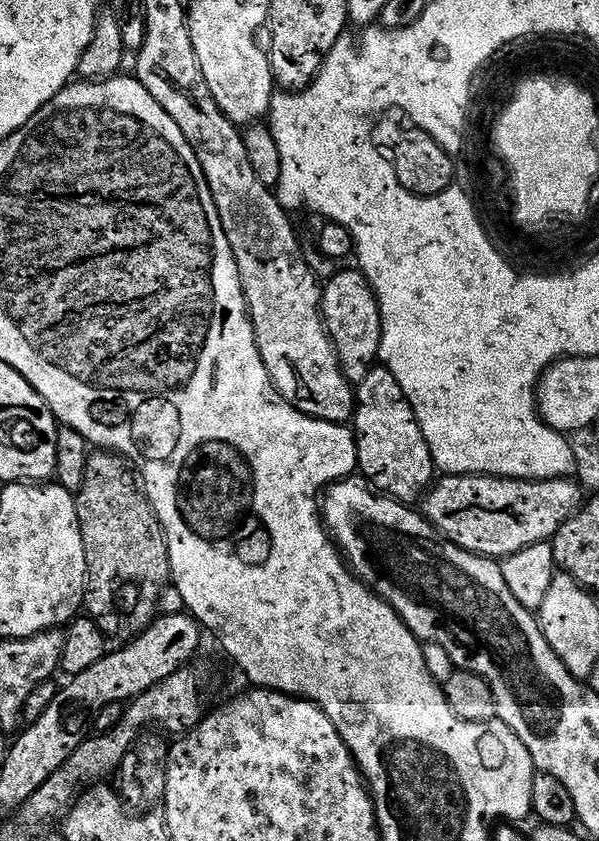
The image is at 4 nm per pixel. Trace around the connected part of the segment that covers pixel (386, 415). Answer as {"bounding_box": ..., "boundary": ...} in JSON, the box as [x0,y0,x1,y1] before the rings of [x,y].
{"bounding_box":[350,366,434,502],"boundary":[[[383,366],[369,367],[368,372],[355,385],[354,400],[358,407],[350,421],[350,427],[356,438],[356,467],[359,475],[368,480],[377,492],[401,502],[412,502],[433,483],[434,465],[422,430],[416,421],[416,415],[402,394],[402,386]]]}

